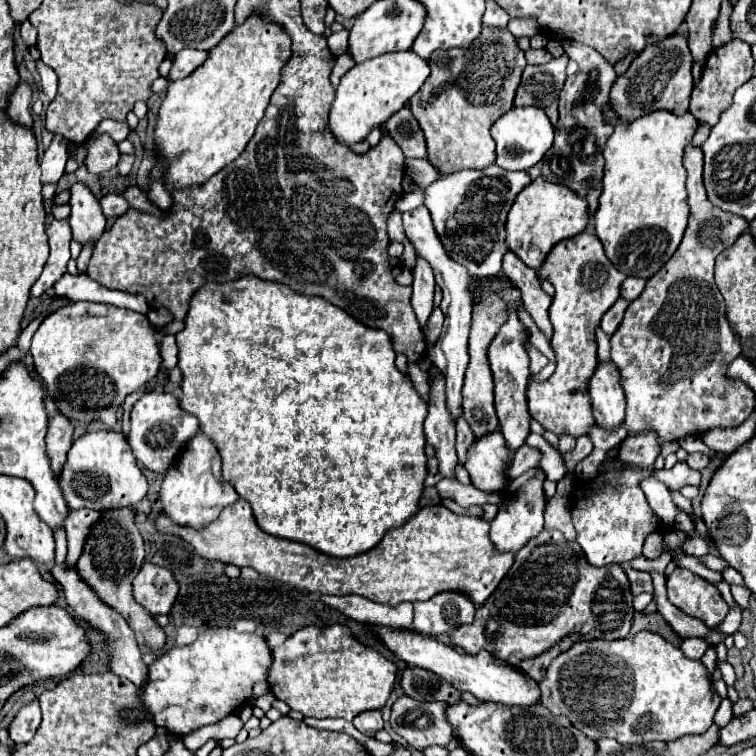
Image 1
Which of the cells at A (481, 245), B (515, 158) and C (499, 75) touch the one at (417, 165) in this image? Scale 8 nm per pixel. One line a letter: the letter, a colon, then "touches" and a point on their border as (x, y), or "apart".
A: touches (432, 182)
B: apart
C: touches (433, 166)

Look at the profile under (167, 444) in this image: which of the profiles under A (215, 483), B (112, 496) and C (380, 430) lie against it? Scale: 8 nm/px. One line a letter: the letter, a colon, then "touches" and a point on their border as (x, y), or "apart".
A: touches (182, 451)
B: touches (132, 453)
C: touches (189, 413)

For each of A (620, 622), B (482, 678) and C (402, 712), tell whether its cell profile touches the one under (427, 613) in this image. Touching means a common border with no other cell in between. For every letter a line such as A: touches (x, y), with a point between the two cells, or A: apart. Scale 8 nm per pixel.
A: touches (466, 623)
B: touches (425, 634)
C: apart

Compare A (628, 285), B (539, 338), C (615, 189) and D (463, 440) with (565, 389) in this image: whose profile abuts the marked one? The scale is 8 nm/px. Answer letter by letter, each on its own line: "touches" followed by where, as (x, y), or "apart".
A: touches (620, 286)
B: touches (553, 350)
C: touches (606, 255)
D: apart

